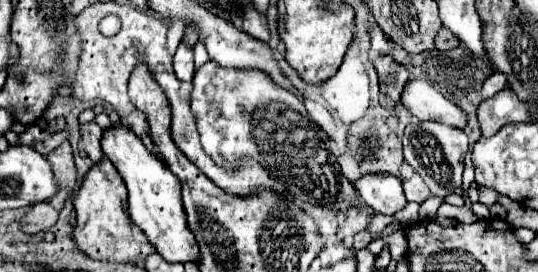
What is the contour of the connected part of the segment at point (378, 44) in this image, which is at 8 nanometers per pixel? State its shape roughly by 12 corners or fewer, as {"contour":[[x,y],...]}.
{"contour":[[377,25],[369,29],[371,51],[389,53],[389,41]]}

